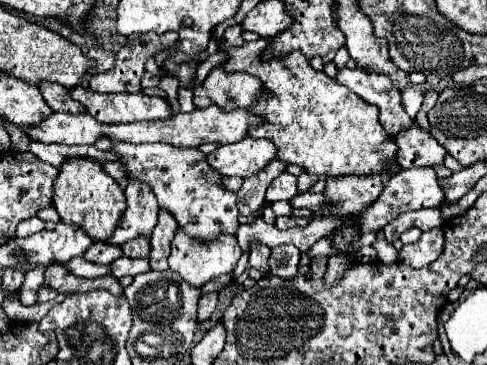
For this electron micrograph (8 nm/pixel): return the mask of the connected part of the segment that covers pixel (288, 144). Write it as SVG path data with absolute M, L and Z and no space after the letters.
M270 38L244 42L240 48L220 42L220 50L228 56L226 72L248 72L260 78L264 94L246 108L260 114L264 126L252 126L250 138L268 138L276 146L276 158L302 166L308 174L346 176L346 174L386 174L386 166L396 158L398 146L388 138L378 122L376 106L352 94L324 72L316 72L308 60L296 50L284 58L264 58Z

